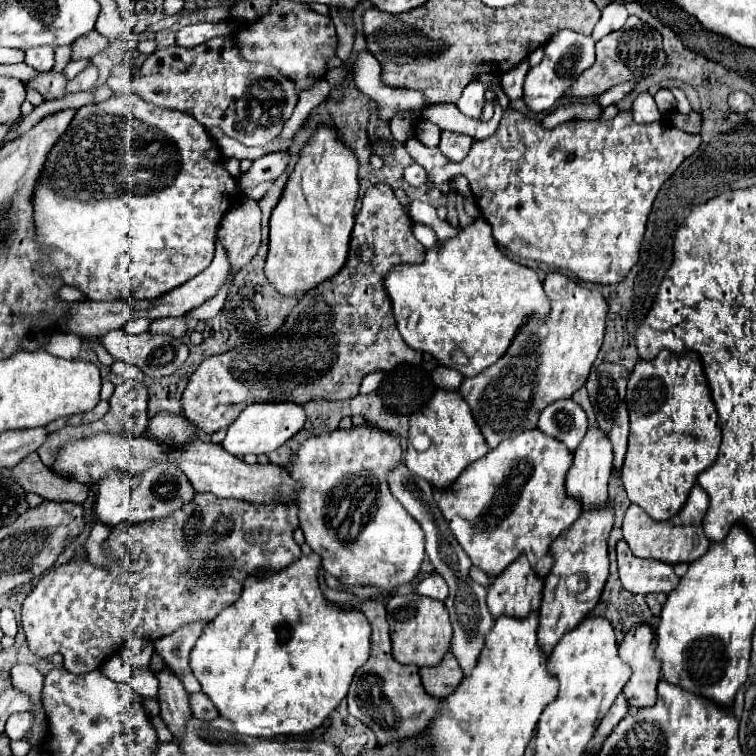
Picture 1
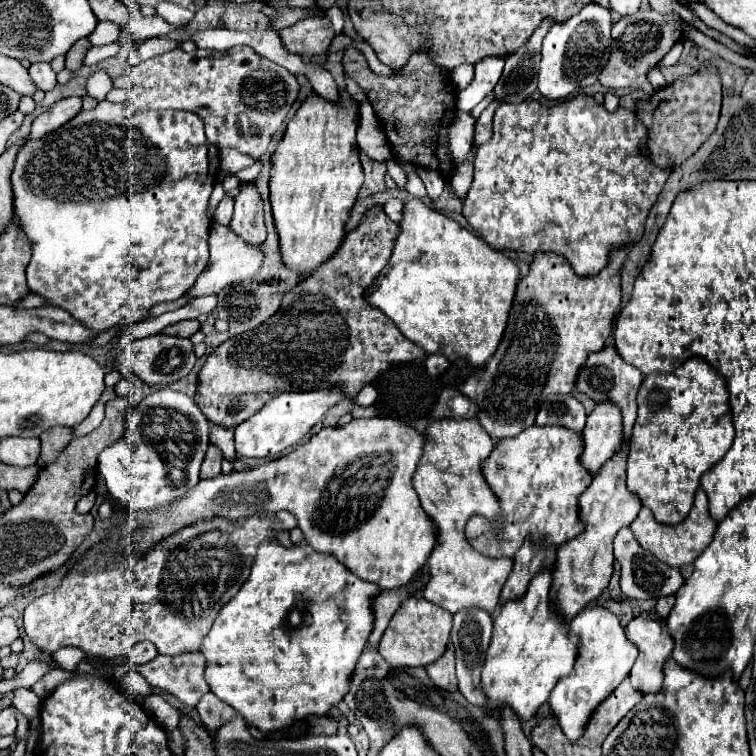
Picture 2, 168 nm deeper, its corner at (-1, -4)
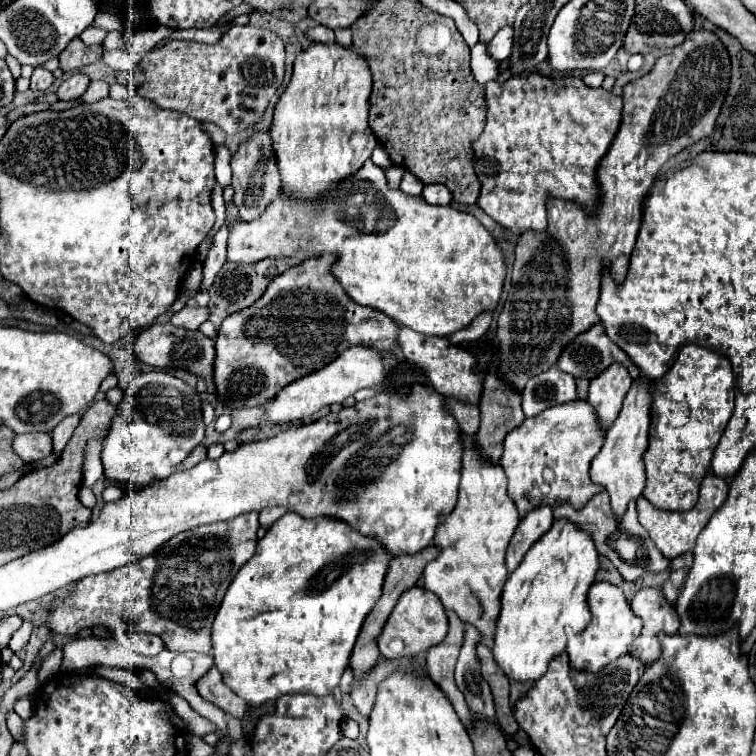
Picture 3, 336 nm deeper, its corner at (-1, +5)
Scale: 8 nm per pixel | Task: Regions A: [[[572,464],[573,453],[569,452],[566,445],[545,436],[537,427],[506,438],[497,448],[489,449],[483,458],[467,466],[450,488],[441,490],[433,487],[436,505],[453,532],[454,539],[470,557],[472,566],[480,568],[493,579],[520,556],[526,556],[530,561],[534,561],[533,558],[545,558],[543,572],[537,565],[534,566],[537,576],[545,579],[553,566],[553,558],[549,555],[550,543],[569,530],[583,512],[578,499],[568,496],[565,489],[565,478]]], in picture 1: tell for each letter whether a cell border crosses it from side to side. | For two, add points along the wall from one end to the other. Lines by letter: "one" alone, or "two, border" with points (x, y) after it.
A: one

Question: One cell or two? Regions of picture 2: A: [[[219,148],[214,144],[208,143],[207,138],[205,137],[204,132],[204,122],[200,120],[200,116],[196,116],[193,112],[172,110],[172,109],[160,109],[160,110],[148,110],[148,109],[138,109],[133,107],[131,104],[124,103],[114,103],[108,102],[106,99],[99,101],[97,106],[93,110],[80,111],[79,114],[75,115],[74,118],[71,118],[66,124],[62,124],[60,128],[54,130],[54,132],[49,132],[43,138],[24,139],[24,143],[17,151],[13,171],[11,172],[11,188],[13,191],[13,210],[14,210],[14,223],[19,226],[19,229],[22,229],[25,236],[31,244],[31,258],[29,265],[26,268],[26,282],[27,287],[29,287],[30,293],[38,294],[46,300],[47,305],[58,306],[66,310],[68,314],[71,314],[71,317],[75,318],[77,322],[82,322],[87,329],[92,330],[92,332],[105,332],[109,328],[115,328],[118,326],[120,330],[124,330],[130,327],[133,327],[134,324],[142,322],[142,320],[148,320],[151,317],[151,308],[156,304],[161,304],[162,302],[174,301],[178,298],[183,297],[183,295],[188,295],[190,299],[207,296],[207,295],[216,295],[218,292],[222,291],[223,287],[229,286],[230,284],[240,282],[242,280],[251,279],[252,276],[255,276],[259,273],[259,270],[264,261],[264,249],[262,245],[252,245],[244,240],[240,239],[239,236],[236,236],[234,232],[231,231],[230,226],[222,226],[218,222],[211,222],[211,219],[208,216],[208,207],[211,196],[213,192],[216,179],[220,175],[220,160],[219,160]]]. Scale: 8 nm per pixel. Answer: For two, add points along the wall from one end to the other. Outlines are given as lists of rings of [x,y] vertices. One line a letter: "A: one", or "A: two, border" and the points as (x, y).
A: two, border (213, 223), (209, 227), (207, 239), (209, 250), (207, 263), (186, 293)

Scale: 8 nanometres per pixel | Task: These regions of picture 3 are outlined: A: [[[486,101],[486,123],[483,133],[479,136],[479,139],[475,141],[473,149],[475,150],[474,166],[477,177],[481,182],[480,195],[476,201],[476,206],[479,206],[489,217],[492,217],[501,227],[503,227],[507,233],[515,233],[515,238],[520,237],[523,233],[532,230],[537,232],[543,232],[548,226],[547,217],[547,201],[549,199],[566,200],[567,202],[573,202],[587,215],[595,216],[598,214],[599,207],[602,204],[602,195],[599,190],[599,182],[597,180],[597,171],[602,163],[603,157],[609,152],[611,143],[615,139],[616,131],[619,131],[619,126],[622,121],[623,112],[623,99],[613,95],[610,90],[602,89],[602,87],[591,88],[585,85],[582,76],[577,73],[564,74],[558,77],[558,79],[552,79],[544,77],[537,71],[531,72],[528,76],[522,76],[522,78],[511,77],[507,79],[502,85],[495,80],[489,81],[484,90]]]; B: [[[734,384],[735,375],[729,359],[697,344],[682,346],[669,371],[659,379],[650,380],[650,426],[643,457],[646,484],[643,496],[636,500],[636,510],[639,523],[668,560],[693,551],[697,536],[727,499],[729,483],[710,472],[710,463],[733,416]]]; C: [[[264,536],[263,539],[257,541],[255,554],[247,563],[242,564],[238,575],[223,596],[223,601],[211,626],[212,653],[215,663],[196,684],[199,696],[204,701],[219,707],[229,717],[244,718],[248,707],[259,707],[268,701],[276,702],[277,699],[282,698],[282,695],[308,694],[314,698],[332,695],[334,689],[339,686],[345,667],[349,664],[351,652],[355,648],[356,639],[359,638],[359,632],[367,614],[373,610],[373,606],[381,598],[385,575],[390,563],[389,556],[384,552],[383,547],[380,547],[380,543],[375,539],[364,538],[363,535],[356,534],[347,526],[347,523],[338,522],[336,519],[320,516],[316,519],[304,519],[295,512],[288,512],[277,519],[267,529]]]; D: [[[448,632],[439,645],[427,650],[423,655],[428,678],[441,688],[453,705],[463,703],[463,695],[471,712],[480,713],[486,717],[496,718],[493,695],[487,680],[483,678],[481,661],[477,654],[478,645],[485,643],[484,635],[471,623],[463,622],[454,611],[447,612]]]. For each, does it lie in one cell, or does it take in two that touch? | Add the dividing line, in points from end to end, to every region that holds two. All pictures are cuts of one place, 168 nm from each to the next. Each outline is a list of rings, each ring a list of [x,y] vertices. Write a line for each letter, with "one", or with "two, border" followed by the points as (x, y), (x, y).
A: one
B: two, border (710, 472), (700, 481), (697, 500), (687, 510), (663, 510), (655, 507), (642, 496)
C: two, border (213, 666), (218, 670), (222, 680), (249, 706)
D: two, border (465, 623), (459, 654), (453, 670), (455, 684), (463, 694)

